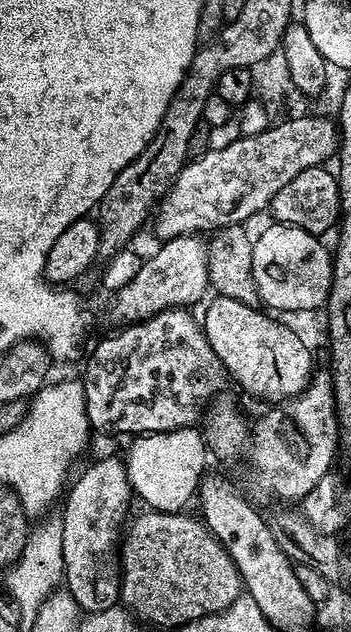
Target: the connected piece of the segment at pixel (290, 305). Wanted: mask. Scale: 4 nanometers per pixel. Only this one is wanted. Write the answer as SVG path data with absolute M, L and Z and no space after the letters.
M270 222L259 236L253 237L252 246L252 278L256 278L258 299L267 309L278 312L310 312L313 308L321 309L330 297L330 283L332 282L332 252L325 248L319 237L313 236L302 228L291 224Z

